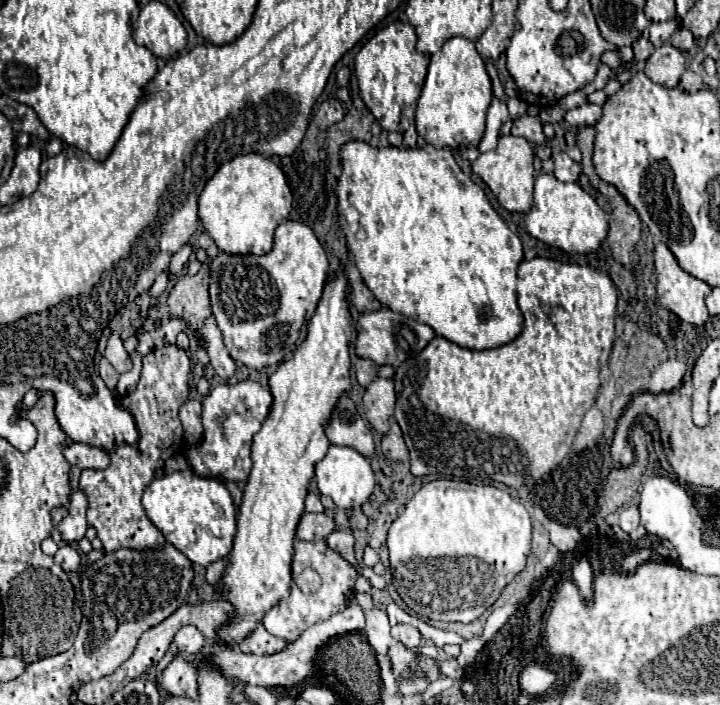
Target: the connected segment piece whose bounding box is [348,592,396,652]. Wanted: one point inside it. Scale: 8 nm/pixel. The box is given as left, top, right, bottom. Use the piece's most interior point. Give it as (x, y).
(377, 626)

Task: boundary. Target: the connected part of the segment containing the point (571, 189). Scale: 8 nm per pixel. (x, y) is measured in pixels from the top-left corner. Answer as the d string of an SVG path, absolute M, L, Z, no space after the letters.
M554 174L536 176L534 204L524 216L524 224L530 236L568 254L588 254L598 250L608 234L608 214L596 204L596 200L576 182L560 182L554 178Z

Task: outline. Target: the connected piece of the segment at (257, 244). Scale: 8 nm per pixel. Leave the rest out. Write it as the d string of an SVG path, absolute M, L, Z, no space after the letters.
M242 154L220 166L206 182L198 198L198 216L218 244L228 254L266 254L272 250L276 226L288 219L292 192L286 176L272 160L260 154Z

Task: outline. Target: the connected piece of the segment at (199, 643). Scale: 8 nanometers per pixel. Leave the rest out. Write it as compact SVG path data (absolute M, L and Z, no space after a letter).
M184 626L184 628L180 628L178 634L174 636L174 642L178 644L180 656L186 658L186 656L198 652L198 650L206 644L206 638L204 638L204 634L202 634L196 626Z

